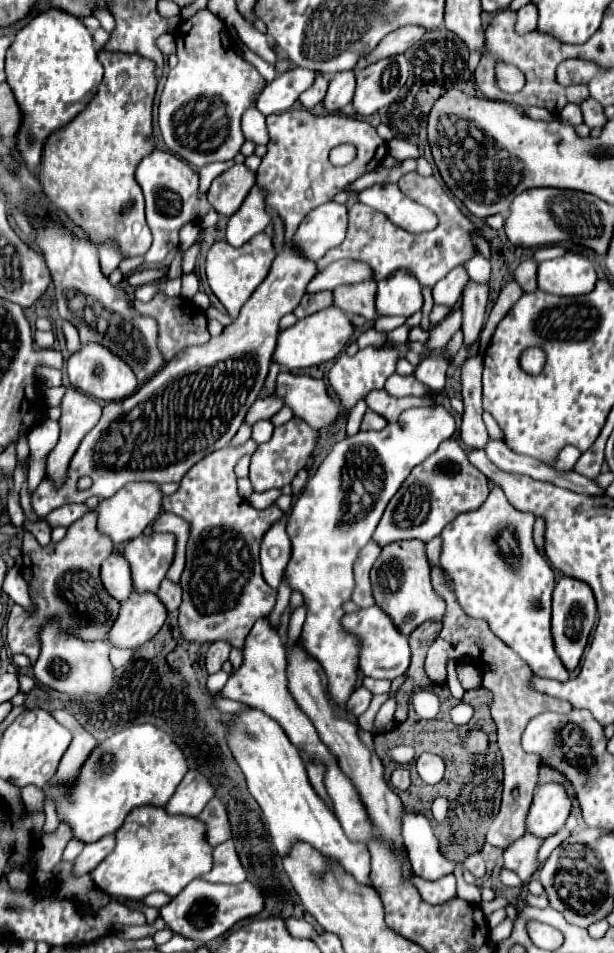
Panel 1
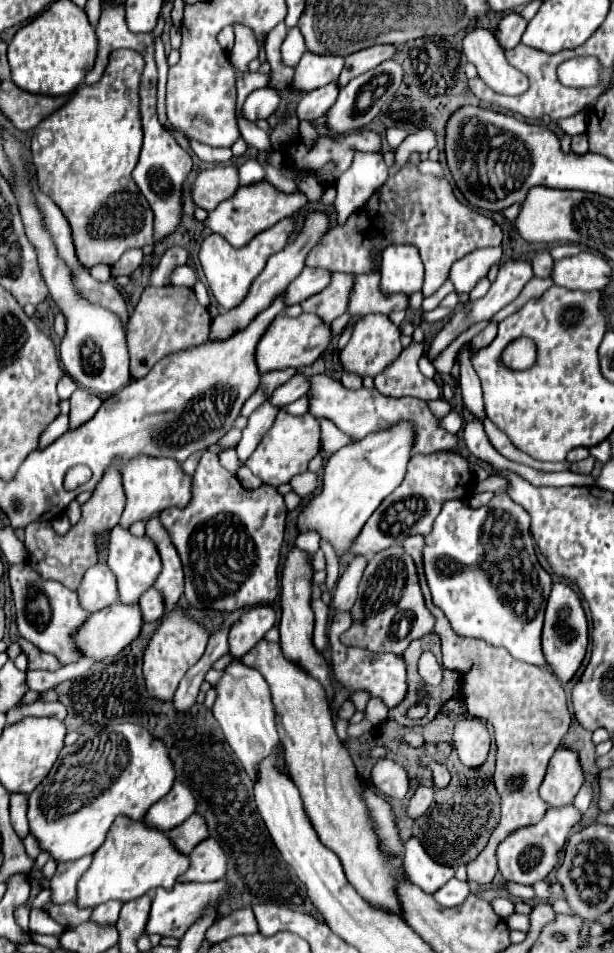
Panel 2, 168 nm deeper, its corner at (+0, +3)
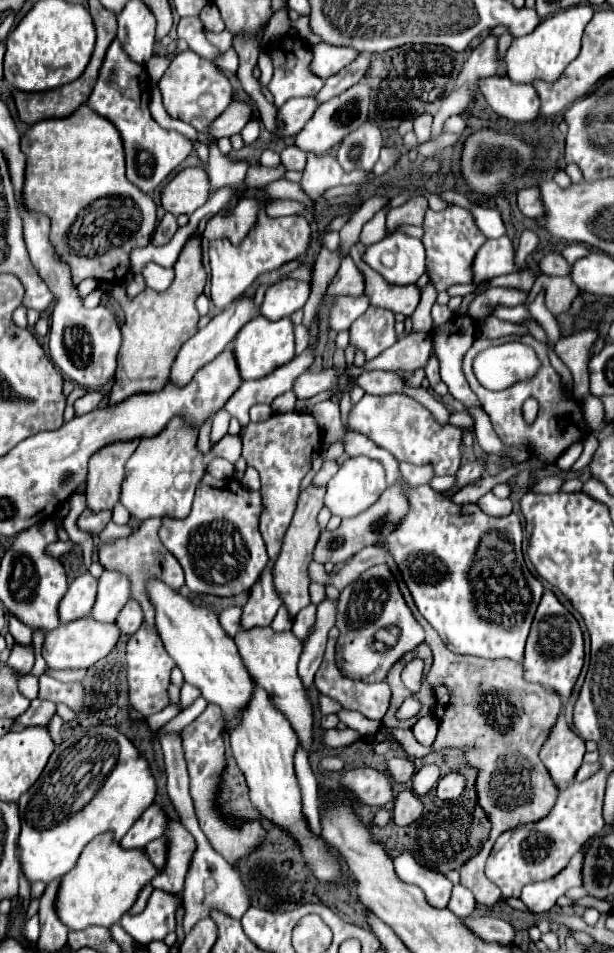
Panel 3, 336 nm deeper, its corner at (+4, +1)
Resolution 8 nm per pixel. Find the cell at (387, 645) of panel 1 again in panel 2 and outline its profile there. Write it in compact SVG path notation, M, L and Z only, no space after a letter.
M335 614L329 626L329 642L331 642L331 670L335 680L349 692L367 692L371 698L379 698L387 708L395 708L401 704L407 692L407 678L405 678L405 662L401 656L393 654L373 654L363 648L347 648L339 642L339 636L351 626L351 614Z

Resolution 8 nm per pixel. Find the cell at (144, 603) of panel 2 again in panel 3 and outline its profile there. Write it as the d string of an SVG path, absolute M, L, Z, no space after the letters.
M129 600L125 604L125 608L119 612L117 616L117 624L121 626L123 634L133 634L139 630L139 626L143 624L143 610L135 600Z

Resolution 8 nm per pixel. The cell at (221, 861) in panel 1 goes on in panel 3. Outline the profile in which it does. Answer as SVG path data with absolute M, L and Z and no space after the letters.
M177 820L169 822L169 830L165 832L165 836L169 838L169 864L157 878L153 878L151 884L153 888L179 894L185 888L185 878L195 852L195 838Z

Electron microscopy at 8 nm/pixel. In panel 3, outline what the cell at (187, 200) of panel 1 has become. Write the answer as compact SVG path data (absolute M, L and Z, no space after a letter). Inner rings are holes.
M115 38L105 54L105 60L99 68L99 76L95 88L91 92L89 104L95 112L103 114L111 120L125 146L125 160L127 160L127 180L133 182L145 194L153 194L153 190L189 156L193 144L181 136L179 132L163 130L149 114L149 98L151 98L151 84L145 72L145 66L133 62L125 50L121 48L119 40ZM107 68L117 68L115 80L107 76Z

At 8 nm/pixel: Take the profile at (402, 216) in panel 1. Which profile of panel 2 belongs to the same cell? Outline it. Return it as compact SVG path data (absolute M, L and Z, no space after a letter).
M357 152L353 164L335 182L337 224L343 224L355 210L365 206L365 202L385 184L389 176L387 170L381 152Z

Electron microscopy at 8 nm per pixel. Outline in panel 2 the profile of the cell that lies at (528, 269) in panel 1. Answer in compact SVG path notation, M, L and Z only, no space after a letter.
M539 252L531 262L537 278L549 278L553 272L553 264L555 264L555 260L549 256L549 252Z

